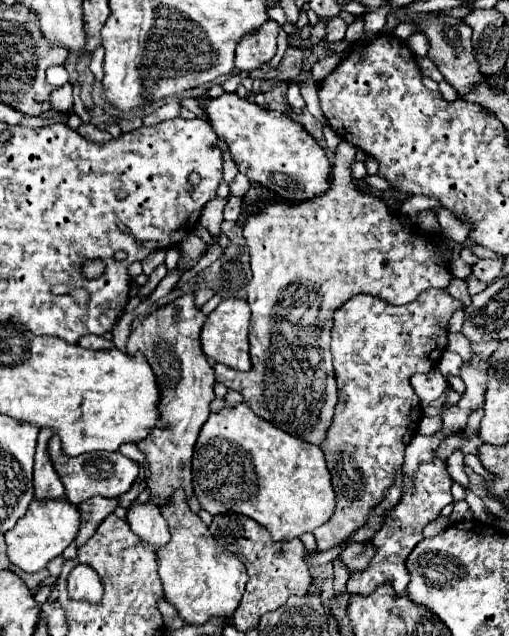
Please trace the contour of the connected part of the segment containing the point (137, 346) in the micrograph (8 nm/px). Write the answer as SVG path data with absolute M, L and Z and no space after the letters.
M187 294L183 298L177 298L167 308L159 308L151 316L147 316L129 336L127 340L127 354L141 352L149 366L153 368L153 374L157 378L159 386L159 416L163 428L153 428L145 440L137 442L137 448L145 454L147 466L151 470L151 476L147 478L147 490L151 492L149 502L155 506L165 506L177 488L183 488L187 494L187 500L193 496L191 488L191 456L193 456L193 444L197 440L197 434L209 418L211 410L209 404L215 398L213 392L213 368L207 362L199 332L205 324L205 314L195 308L193 294Z

